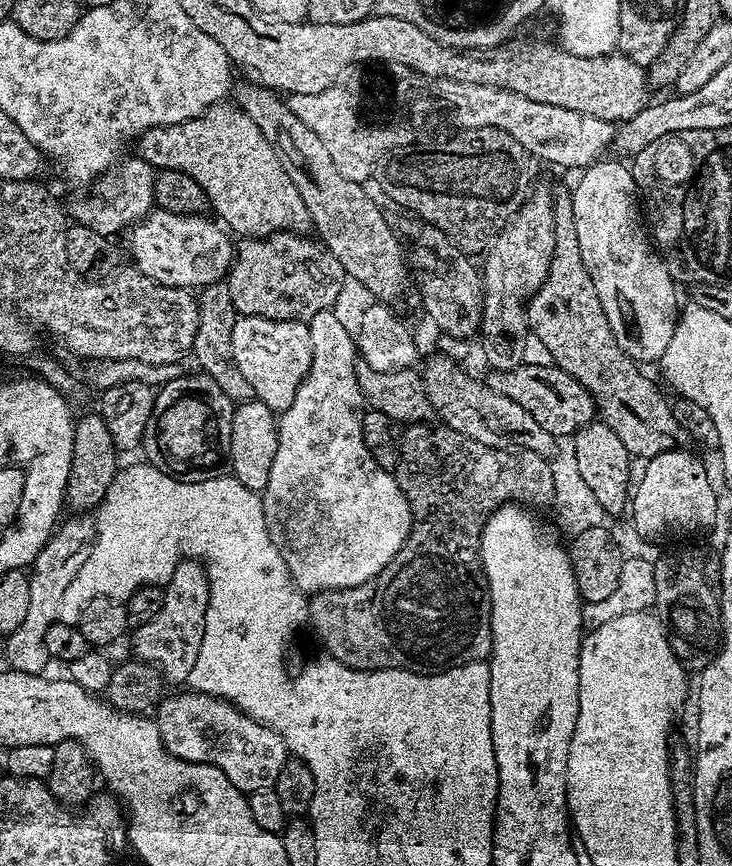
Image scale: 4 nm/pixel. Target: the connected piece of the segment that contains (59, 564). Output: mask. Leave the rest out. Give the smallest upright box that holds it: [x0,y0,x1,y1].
[7,514,95,673]

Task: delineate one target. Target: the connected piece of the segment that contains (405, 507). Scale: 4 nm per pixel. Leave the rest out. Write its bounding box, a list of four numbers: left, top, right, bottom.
[262,312,412,594]

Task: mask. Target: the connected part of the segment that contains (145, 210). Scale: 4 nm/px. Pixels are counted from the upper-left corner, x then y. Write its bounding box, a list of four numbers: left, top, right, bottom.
[79,156,157,238]

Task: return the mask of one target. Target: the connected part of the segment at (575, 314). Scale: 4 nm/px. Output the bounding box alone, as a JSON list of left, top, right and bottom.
[526,191,689,458]

